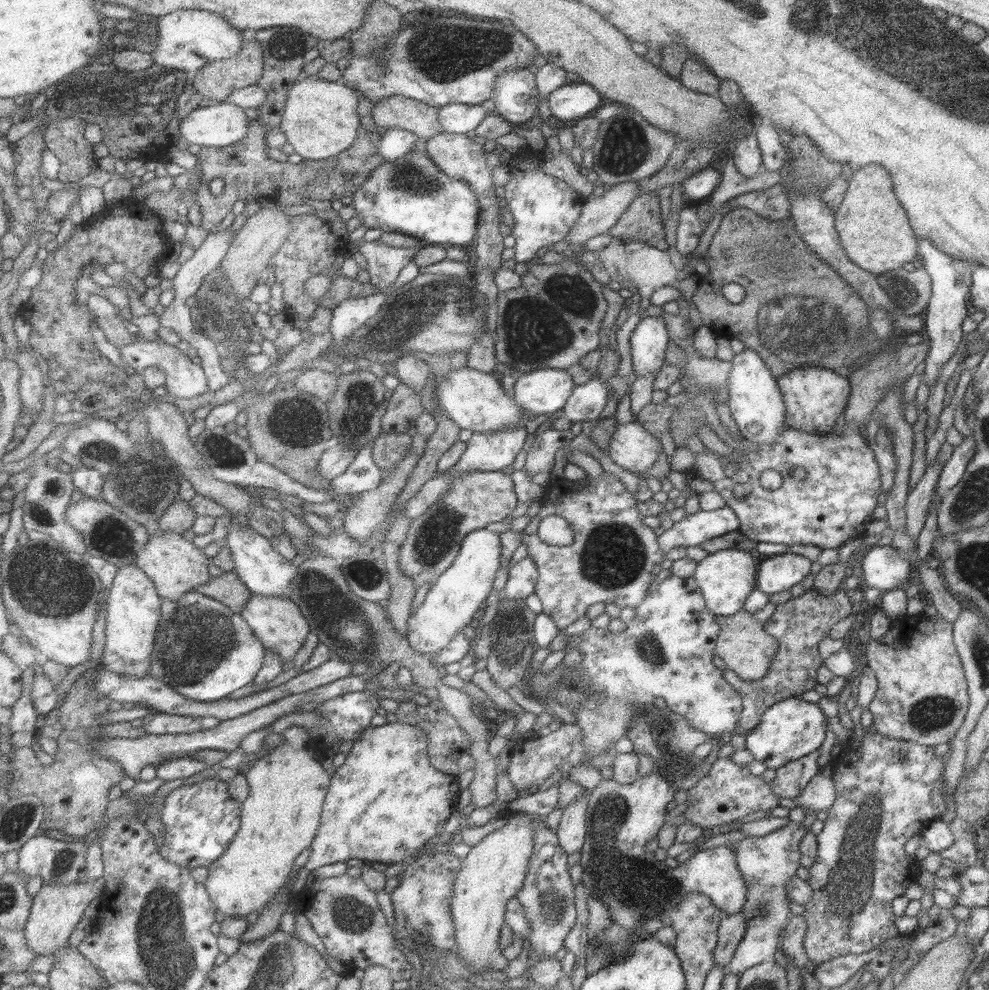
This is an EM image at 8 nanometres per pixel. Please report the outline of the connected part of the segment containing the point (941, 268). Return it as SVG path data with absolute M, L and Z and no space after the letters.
M919 239L917 242L918 257L922 258L922 267L930 276L930 297L925 308L922 333L928 341L928 351L924 358L925 368L923 382L929 387L939 376L941 364L945 364L957 350L964 333L960 329L964 318L971 309L965 305L972 283L972 266L964 260L956 260L949 255L939 252L929 241Z

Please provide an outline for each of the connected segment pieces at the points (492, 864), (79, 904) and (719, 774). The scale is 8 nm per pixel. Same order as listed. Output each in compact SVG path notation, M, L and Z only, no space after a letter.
M513 815L506 819L500 829L494 830L471 848L464 858L464 867L456 878L454 890L454 923L456 926L455 940L459 946L460 953L470 964L469 968L476 973L479 971L502 970L507 966L508 960L503 957L499 950L499 938L501 928L505 922L506 903L514 898L526 878L532 852L535 851L534 840L534 818L533 815Z
M72 882L72 884L45 884L34 898L31 916L26 924L27 941L31 951L53 956L69 945L69 938L75 932L77 924L83 920L87 906L97 898L98 892L90 882Z
M716 758L711 765L710 772L704 776L694 788L687 791L685 804L687 809L683 813L686 821L703 828L724 825L743 816L774 809L778 806L777 798L770 790L770 784L765 783L760 776L755 776L749 769L731 762L730 758Z

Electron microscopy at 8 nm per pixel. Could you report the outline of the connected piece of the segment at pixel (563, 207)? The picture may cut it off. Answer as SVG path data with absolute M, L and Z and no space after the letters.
M524 147L519 153L510 152L504 157L509 172L509 181L503 186L507 208L513 215L511 236L515 239L514 260L527 263L535 257L540 248L553 245L567 237L569 230L577 223L584 198L572 190L565 182L541 171L540 164L545 160L542 149L530 150Z

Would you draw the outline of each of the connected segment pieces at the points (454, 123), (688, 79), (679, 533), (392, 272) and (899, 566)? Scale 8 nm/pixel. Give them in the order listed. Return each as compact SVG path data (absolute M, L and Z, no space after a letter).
M451 103L440 110L440 121L445 133L467 134L476 128L490 114L490 111L481 105Z
M692 56L682 64L679 81L689 90L711 96L718 94L720 80Z
M727 505L717 510L700 510L685 515L678 523L664 530L657 537L658 547L665 558L672 548L699 545L710 538L738 530L738 526L736 514Z
M380 239L365 242L361 252L369 258L369 272L373 276L373 284L380 292L385 292L401 274L401 270L409 264L412 251L409 248L393 248Z
M871 544L861 561L861 572L865 587L884 592L892 588L902 588L908 581L908 574L911 574L911 566L891 545Z

